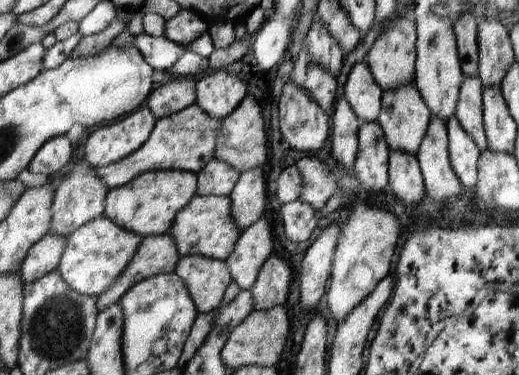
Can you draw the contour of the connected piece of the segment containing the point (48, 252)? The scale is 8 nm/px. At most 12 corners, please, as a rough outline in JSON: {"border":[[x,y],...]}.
{"border":[[49,233],[16,275],[23,283],[57,270],[67,239]]}

